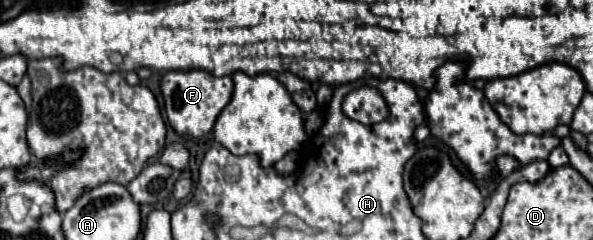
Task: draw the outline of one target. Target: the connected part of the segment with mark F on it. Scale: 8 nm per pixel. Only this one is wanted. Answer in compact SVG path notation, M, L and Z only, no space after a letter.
M175 70L163 76L161 92L165 98L165 114L171 128L179 136L201 138L213 130L217 116L229 104L233 94L233 80L231 76L217 78L207 70Z

